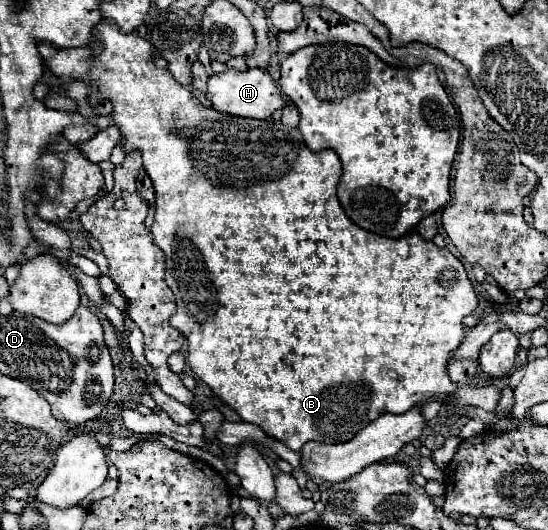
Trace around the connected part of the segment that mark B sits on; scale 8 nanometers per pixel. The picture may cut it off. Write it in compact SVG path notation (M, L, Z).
M102 18L102 20L98 22L98 26L94 28L94 42L102 44L102 52L100 52L100 54L94 54L94 48L92 48L92 46L90 46L90 48L88 48L88 46L84 46L84 48L56 48L56 46L52 46L50 42L38 42L38 52L42 54L42 58L44 58L46 66L48 66L48 70L52 70L52 74L54 74L54 76L58 76L58 78L62 78L62 80L82 80L82 82L86 82L86 84L90 86L90 94L88 94L90 106L98 106L98 104L102 104L104 100L110 100L110 102L112 102L112 106L114 106L114 110L112 110L112 114L110 114L110 122L112 122L114 126L118 126L118 128L120 128L120 132L122 132L122 140L120 140L120 144L124 146L126 154L136 152L136 150L142 154L144 170L148 172L148 176L150 176L150 180L152 180L152 186L154 186L154 192L156 192L156 204L154 204L156 214L154 214L154 224L152 224L150 232L152 232L152 240L154 240L154 244L156 244L156 246L164 252L164 256L166 256L166 284L168 284L168 286L170 286L170 290L174 292L174 296L176 296L176 306L178 306L176 314L172 316L172 324L174 324L174 328L178 328L180 332L186 332L186 340L188 340L188 366L190 366L190 370L192 370L192 372L194 372L194 374L196 374L204 384L208 384L208 386L210 386L210 390L212 390L220 400L224 400L228 406L232 406L232 408L240 414L240 418L242 418L244 422L250 422L250 424L260 426L260 428L264 430L264 434L266 434L266 436L272 436L274 440L280 440L282 444L286 444L286 446L288 446L288 448L292 448L292 450L302 448L302 446L304 446L306 442L310 442L310 440L324 442L324 444L340 444L340 442L348 442L348 440L352 440L352 438L354 438L354 436L356 436L364 426L368 426L372 420L376 420L376 418L378 418L380 414L384 414L384 412L406 412L406 410L410 410L412 406L416 406L416 404L422 404L422 402L430 400L432 396L448 394L448 396L452 397L455 402L456 413L441 427L441 433L445 435L444 446L442 446L440 450L434 450L434 464L436 464L440 470L444 470L444 468L446 468L446 464L448 464L448 460L452 458L452 454L456 452L456 448L458 448L458 444L460 444L460 440L458 440L456 436L450 435L450 428L454 417L459 415L460 409L467 405L478 407L488 412L493 412L496 404L498 404L501 392L494 385L485 387L465 385L465 387L461 388L454 385L447 374L447 364L450 358L450 352L456 350L456 348L458 348L458 344L464 340L462 318L464 318L464 316L468 316L468 314L472 314L472 312L478 308L478 296L476 296L476 292L474 292L472 282L468 280L468 274L466 274L466 270L464 270L464 266L462 266L460 258L456 258L450 250L446 250L446 248L438 248L434 242L424 240L418 232L410 232L406 238L402 236L402 238L398 238L398 240L390 240L390 238L374 236L372 232L366 232L366 230L358 228L350 218L346 218L346 214L342 212L342 206L340 206L340 202L338 202L338 198L336 198L336 186L338 186L338 180L340 180L342 175L342 165L340 158L338 158L338 154L334 154L332 150L322 150L320 154L318 154L318 152L312 152L310 148L306 148L306 146L304 146L304 140L302 140L300 130L298 130L298 128L286 128L282 122L272 122L272 120L264 120L264 122L262 122L262 120L246 120L246 118L236 118L236 116L220 116L220 112L214 112L214 108L204 108L204 106L194 98L194 94L192 94L186 86L182 86L182 84L174 82L172 74L170 74L166 68L156 68L156 66L152 64L152 60L154 60L154 58L152 58L152 54L154 54L154 46L152 46L146 38L140 38L140 36L136 36L136 34L122 34L116 22Z

